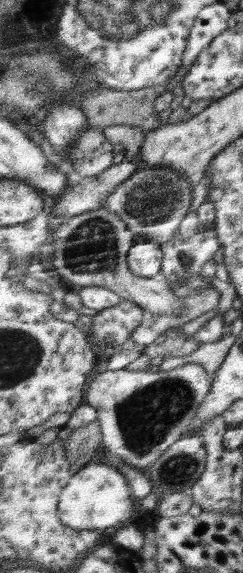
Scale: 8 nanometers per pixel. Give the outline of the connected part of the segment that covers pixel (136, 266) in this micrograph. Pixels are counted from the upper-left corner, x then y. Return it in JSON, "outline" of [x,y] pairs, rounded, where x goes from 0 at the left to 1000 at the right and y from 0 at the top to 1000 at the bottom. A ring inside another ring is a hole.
{"outline":[[[638,421],[564,422],[535,436],[535,466],[556,478],[597,485],[663,480],[675,466],[675,428]]]}

